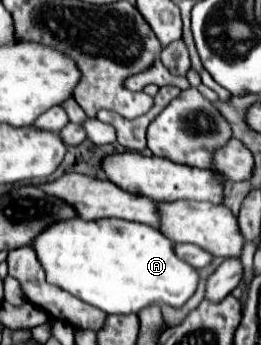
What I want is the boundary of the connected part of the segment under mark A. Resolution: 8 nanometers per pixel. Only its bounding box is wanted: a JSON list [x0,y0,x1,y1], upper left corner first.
[33,219,199,315]

